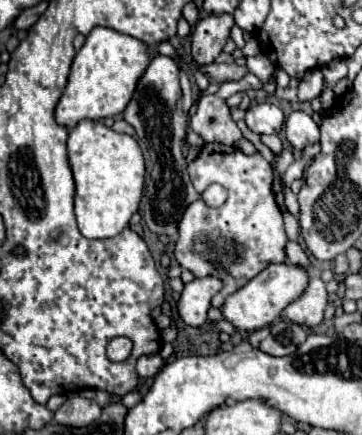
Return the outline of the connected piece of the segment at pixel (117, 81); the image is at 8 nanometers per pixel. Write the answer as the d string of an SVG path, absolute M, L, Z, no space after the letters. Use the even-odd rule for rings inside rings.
M95 27L73 59L67 87L55 107L55 121L67 129L73 129L83 119L97 121L123 113L147 63L149 53L145 43L107 27Z

